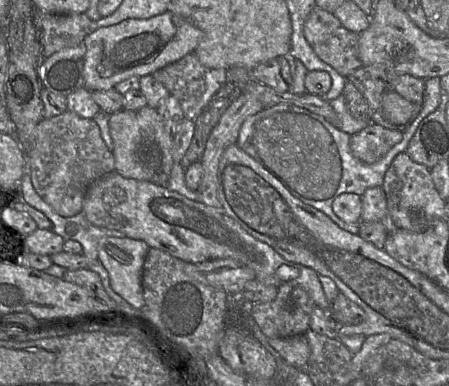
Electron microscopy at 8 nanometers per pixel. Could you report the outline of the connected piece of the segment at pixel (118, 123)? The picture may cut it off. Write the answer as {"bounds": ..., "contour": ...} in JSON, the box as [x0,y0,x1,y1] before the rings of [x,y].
{"bounds":[109,106,174,182],"contour":[[[145,106],[139,110],[121,110],[110,114],[109,130],[113,141],[114,171],[124,178],[153,182],[154,170],[141,159],[144,141],[155,141],[162,154],[162,171],[170,175],[174,160],[172,158],[173,138],[166,132],[162,119],[156,109]]]}

